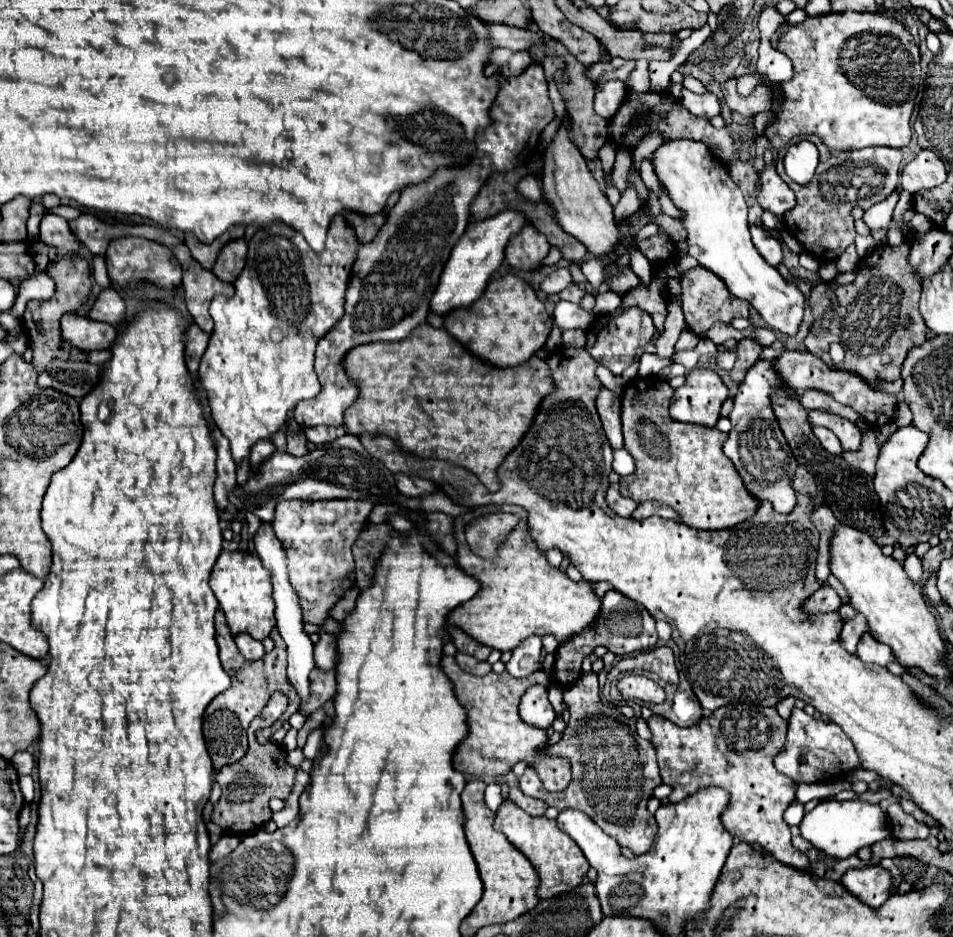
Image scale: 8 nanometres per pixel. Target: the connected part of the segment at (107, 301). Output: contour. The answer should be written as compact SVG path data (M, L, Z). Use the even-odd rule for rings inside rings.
M111 287L103 289L99 293L99 299L95 301L93 309L89 311L89 319L111 323L111 325L123 325L127 321L123 297Z

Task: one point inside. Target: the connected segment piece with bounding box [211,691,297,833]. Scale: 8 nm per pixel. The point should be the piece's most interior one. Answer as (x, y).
(247, 786)

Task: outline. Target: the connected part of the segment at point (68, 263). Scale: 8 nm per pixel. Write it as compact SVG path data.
M79 255L59 257L57 261L53 261L49 265L47 273L57 283L55 295L45 303L27 303L27 309L25 309L25 313L21 317L21 325L23 325L25 333L27 333L29 347L33 349L33 361L31 363L37 369L37 373L41 373L51 359L69 359L71 345L67 341L63 341L59 321L61 321L61 317L65 313L77 313L85 305L85 301L89 299L91 287L93 287L93 277L91 277L89 263Z

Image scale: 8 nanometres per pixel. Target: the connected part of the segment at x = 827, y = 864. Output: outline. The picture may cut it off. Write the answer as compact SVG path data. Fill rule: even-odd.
M801 835L799 837L793 837L793 845L805 853L809 859L811 859L811 867L813 867L813 875L821 877L821 879L833 879L833 881L839 881L841 875L849 869L849 867L861 867L861 863L867 863L867 861L861 861L857 855L851 855L847 859L835 859L835 857L829 857L825 853L821 853L819 849L815 849L809 841L805 841Z

